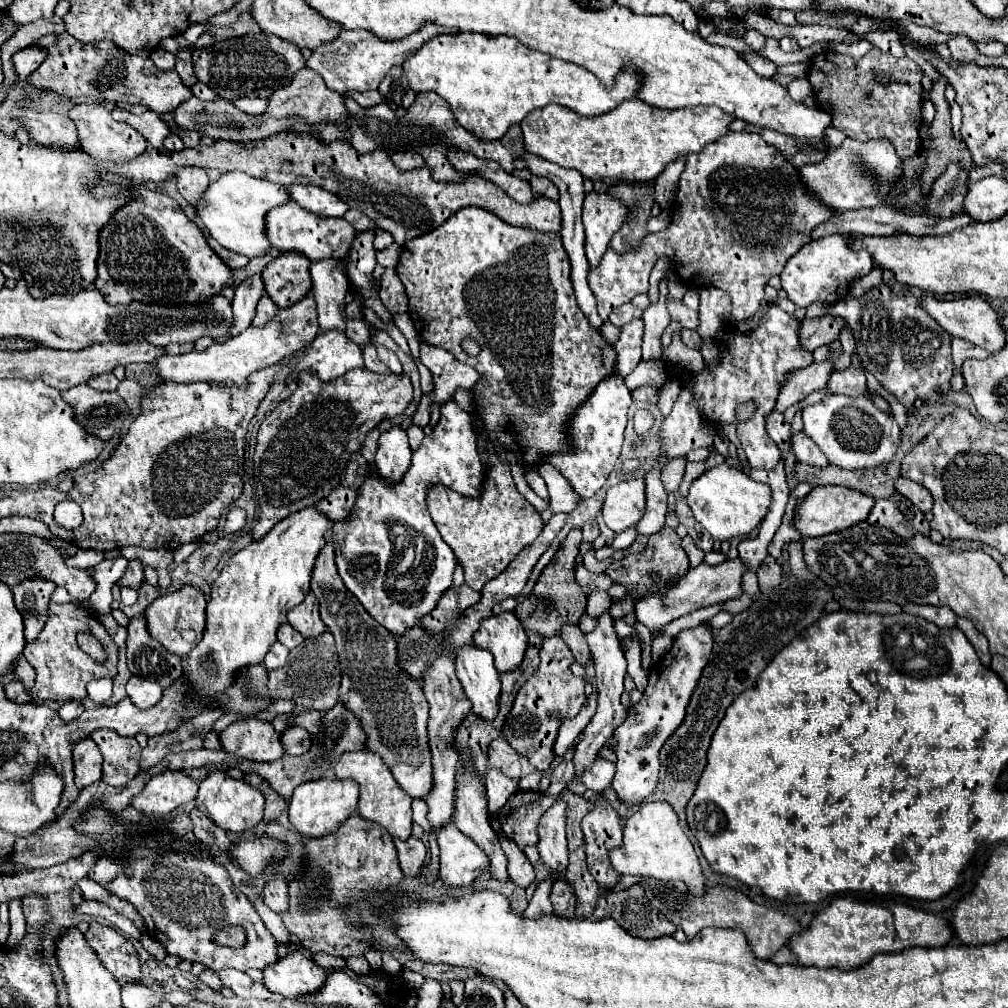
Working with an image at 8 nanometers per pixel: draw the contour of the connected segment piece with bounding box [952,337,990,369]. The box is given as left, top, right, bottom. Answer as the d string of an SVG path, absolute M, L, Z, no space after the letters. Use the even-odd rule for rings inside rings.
M952 339L952 359L954 359L954 367L960 369L962 361L964 359L984 359L988 357L990 353L986 349L980 349L976 345L970 345L968 341L962 341L962 339Z

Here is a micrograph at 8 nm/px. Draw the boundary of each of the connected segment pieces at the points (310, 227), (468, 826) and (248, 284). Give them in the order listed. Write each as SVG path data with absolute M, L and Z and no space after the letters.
M294 201L274 207L266 215L266 237L270 245L280 251L298 251L306 255L310 261L320 261L326 257L344 259L354 235L356 235L356 229L350 223L346 223L342 217L340 219L338 217L318 217L316 213L302 209Z
M466 765L458 775L456 775L456 815L454 815L454 825L466 833L466 837L470 837L474 843L478 843L478 847L490 857L490 877L496 881L510 881L508 873L506 873L506 855L502 853L498 835L494 833L494 829L490 827L488 821L488 807L486 807L486 793L484 793L484 781L478 781L478 777L474 777L474 769L470 765Z
M252 275L246 281L242 281L234 289L234 299L232 299L232 311L234 311L234 329L230 329L230 335L238 335L240 331L248 329L252 319L254 319L254 309L264 295L264 283L260 275Z

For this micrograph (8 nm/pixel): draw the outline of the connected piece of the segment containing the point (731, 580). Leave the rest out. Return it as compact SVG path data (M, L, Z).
M736 557L732 561L724 561L716 567L710 567L706 563L700 563L698 567L694 569L688 569L688 573L680 579L680 583L670 589L666 595L648 595L644 599L640 599L636 603L636 609L634 609L634 615L640 623L644 623L650 631L656 631L660 629L662 625L686 615L686 613L692 613L696 609L702 609L702 607L708 607L708 605L716 605L716 603L726 603L730 599L736 599L744 593L742 589L742 577L746 575L748 567L746 563Z

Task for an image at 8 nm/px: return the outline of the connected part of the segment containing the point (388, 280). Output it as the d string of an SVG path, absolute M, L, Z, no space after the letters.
M388 267L384 269L384 275L380 279L380 299L384 303L384 307L396 315L396 313L404 313L406 311L406 293L404 293L404 285L402 281L396 277L396 269Z

